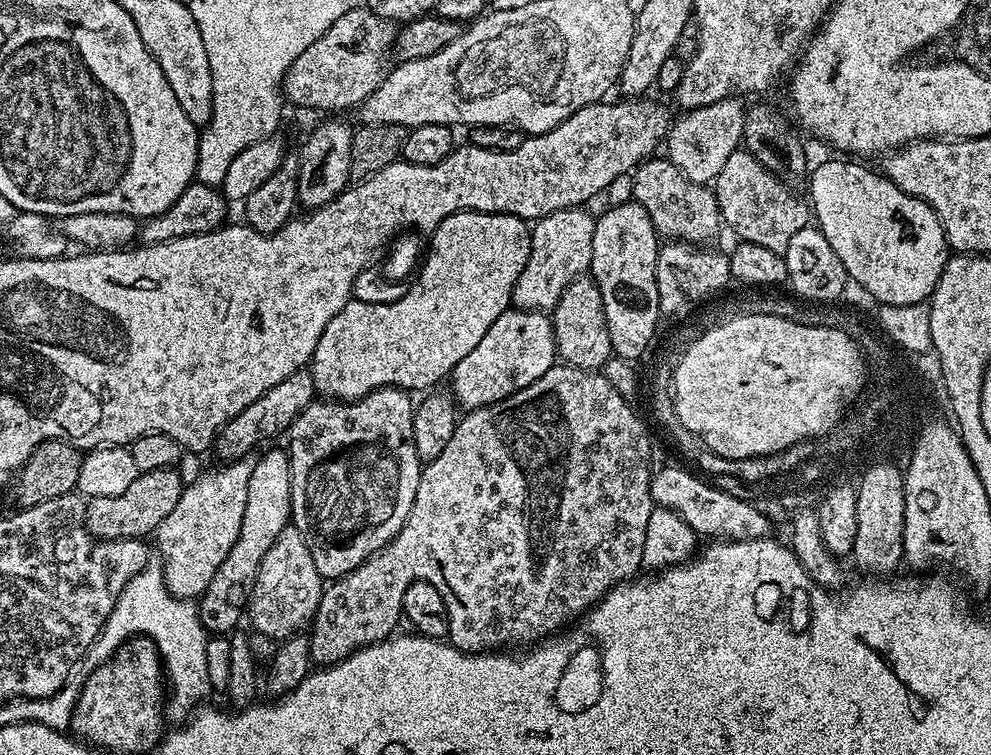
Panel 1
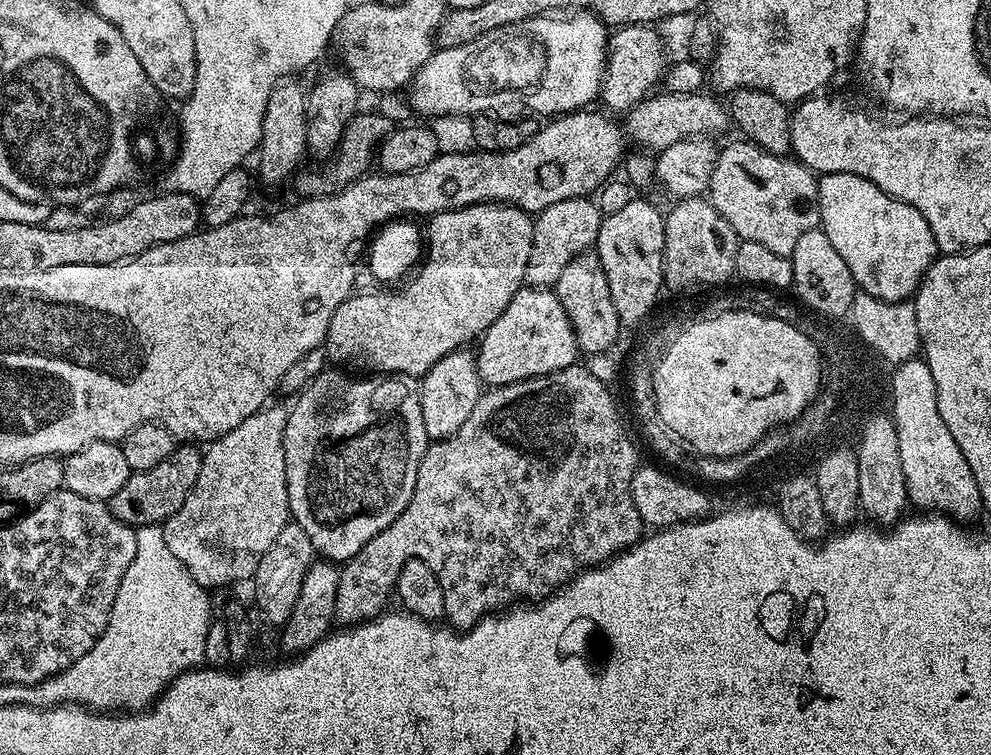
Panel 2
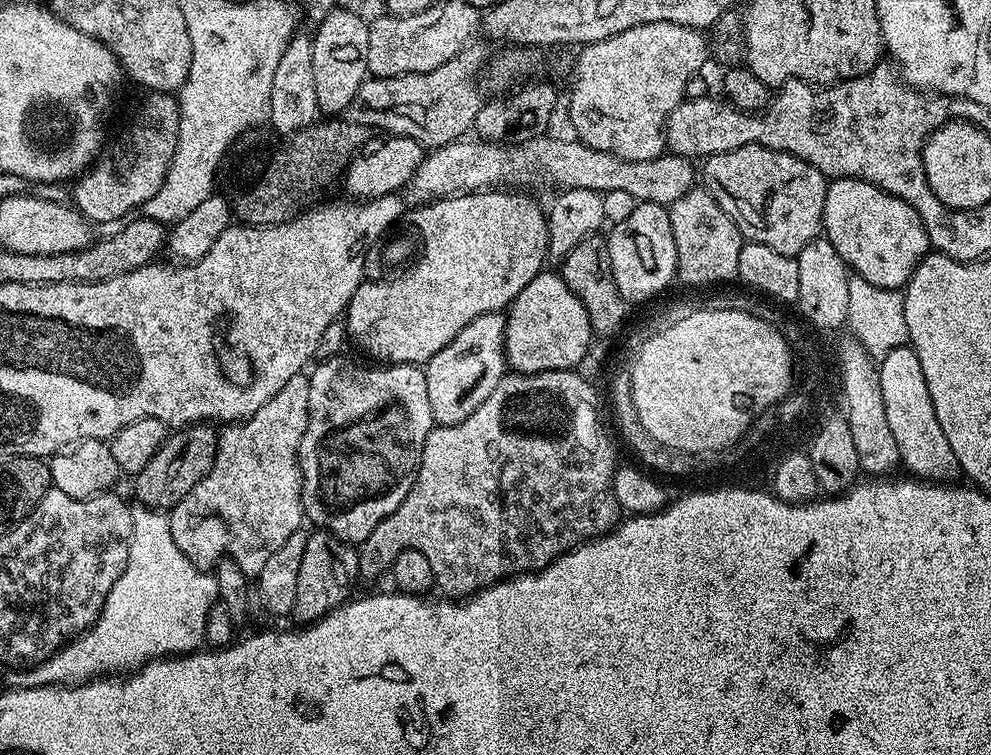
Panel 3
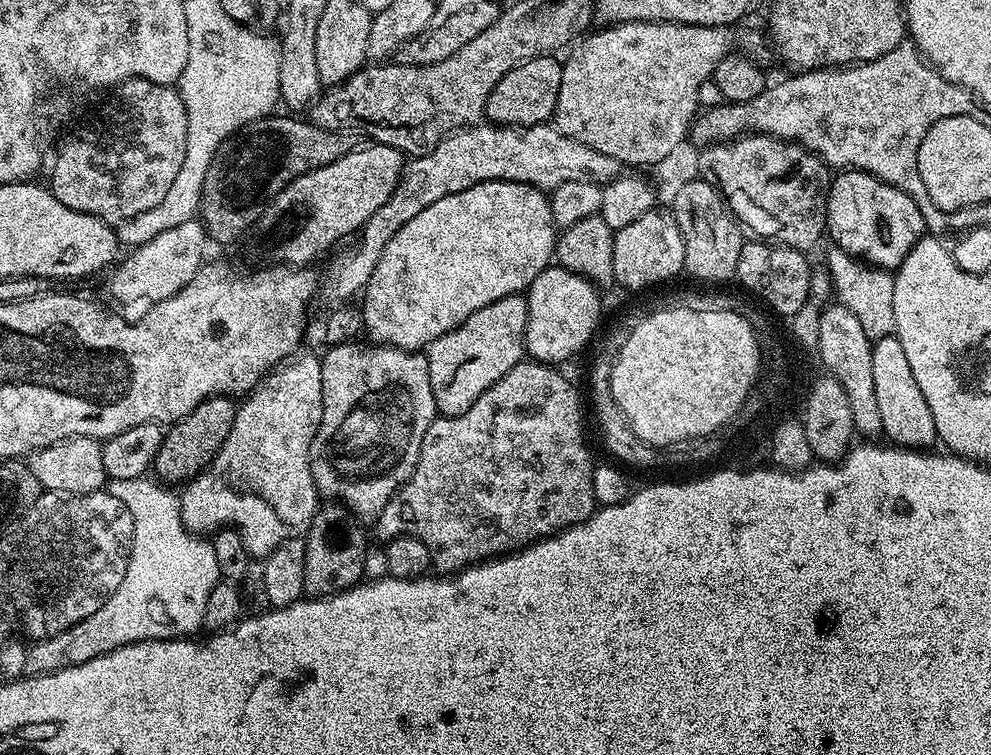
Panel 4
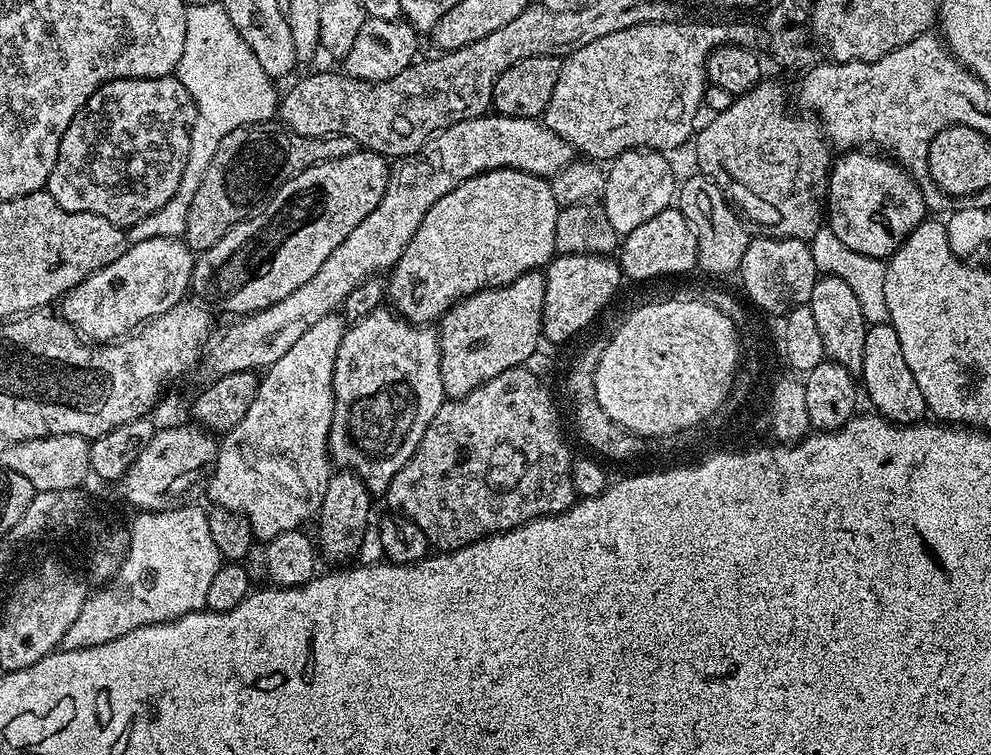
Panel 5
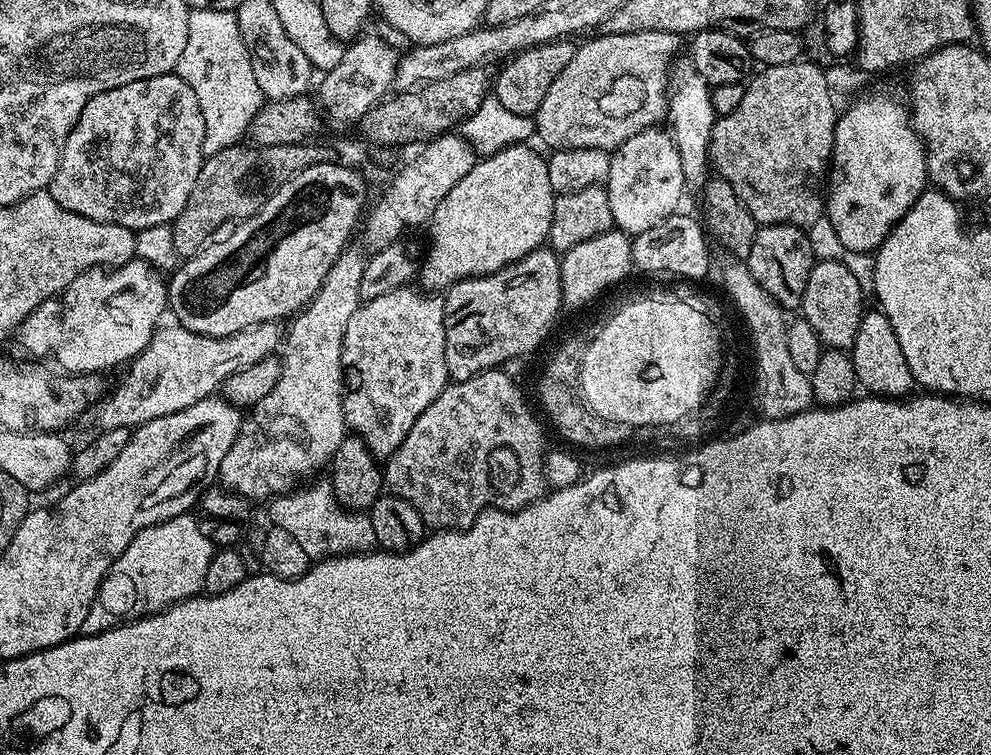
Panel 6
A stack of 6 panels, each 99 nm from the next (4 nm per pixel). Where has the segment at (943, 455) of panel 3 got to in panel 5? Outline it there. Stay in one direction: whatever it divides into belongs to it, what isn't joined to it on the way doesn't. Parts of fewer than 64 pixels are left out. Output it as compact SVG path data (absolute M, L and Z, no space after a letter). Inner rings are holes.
M874 324L866 334L866 351L862 353L862 370L858 374L862 381L862 392L868 395L875 411L893 424L919 424L925 419L928 407L910 366L906 366L906 357L898 343L898 330L892 324Z

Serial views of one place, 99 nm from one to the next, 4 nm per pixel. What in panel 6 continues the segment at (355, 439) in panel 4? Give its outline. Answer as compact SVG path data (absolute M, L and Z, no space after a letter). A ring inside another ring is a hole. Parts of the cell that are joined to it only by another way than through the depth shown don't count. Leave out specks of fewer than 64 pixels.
M405 286L398 290L390 290L390 294L382 294L382 298L365 300L358 310L354 310L350 322L346 322L346 334L342 342L342 366L344 367L344 423L355 435L360 436L366 442L366 446L371 450L372 455L377 458L387 458L398 450L398 446L410 434L410 426L418 422L418 414L442 394L445 384L449 383L450 377L446 370L446 326L444 325L444 296L440 294L429 294L416 286Z

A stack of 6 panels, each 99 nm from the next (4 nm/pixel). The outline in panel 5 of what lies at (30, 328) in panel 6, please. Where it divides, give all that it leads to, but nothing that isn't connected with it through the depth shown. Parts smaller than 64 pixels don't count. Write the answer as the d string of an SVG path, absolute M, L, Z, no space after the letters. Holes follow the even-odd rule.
M148 238L146 242L129 244L122 258L114 258L110 266L90 274L81 284L64 293L63 318L88 342L112 342L117 338L127 337L155 316L166 314L166 310L170 310L185 299L192 283L193 263L192 249L180 238Z

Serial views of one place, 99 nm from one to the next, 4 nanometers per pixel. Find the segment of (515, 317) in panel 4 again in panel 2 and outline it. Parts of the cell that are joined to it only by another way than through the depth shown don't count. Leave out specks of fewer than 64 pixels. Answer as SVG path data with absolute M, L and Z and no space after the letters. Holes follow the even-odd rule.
M457 350L446 354L419 381L420 401L422 402L422 423L426 425L429 441L445 440L462 427L462 422L470 418L470 410L479 402L482 395L482 381L478 374L475 355L468 350Z

